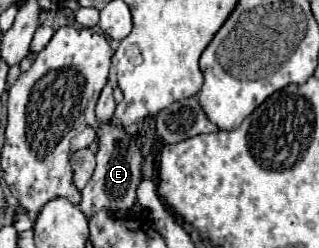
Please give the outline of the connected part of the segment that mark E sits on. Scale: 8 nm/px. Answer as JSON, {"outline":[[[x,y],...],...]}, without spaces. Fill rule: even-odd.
{"outline":[[[109,122],[99,128],[99,152],[97,152],[97,168],[91,182],[83,188],[83,198],[79,202],[81,212],[91,218],[99,210],[129,210],[135,204],[135,192],[141,182],[141,166],[143,156],[139,152],[137,140],[129,138],[123,128],[115,128]]]}

